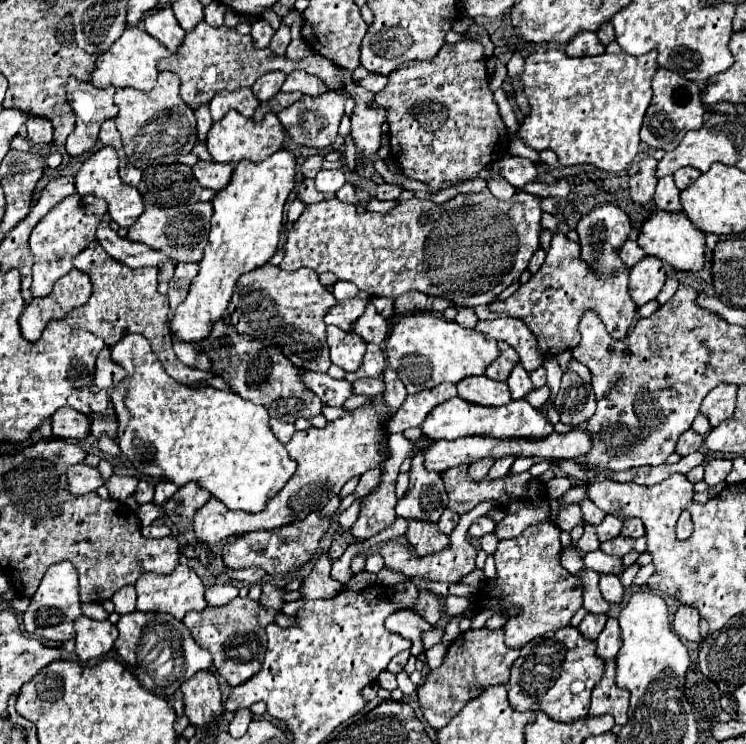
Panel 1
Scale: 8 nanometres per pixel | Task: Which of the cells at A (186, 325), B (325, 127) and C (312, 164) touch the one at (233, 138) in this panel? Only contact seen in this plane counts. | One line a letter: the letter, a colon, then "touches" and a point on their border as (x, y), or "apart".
A: touches (259, 161)
B: touches (282, 124)
C: apart

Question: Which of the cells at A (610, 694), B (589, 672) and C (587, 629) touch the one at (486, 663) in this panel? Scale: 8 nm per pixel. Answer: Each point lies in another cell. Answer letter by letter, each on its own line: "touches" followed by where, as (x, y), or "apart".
A: apart
B: touches (512, 665)
C: apart

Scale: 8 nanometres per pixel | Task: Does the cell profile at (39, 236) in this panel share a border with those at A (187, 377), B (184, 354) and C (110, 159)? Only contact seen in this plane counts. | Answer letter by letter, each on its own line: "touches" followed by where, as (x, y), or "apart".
A: touches (80, 251)
B: apart
C: touches (96, 197)

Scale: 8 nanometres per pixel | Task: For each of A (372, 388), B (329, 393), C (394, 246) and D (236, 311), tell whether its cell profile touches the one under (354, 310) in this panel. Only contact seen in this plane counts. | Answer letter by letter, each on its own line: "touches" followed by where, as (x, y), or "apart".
A: apart
B: apart
C: touches (366, 293)
D: touches (327, 313)

